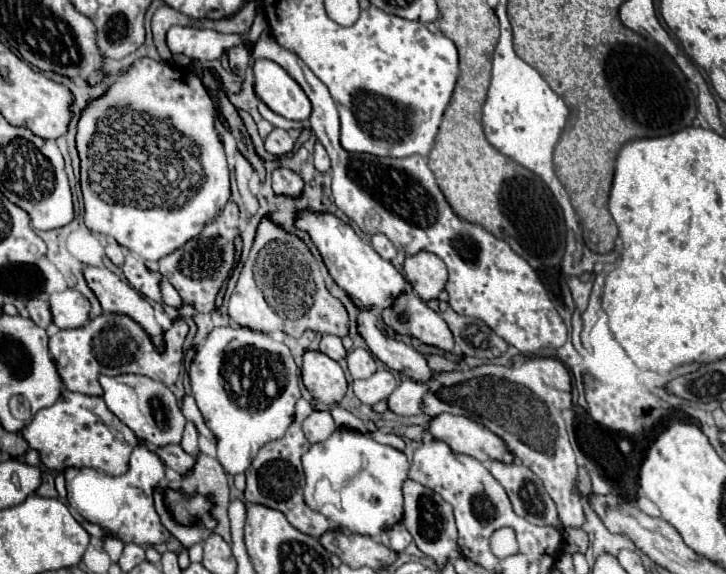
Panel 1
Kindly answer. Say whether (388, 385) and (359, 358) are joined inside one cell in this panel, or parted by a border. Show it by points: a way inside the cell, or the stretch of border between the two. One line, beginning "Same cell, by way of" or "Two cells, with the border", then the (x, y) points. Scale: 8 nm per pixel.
Two cells, with the border (351, 380), (370, 378), (373, 374), (375, 374), (375, 372), (380, 367)

